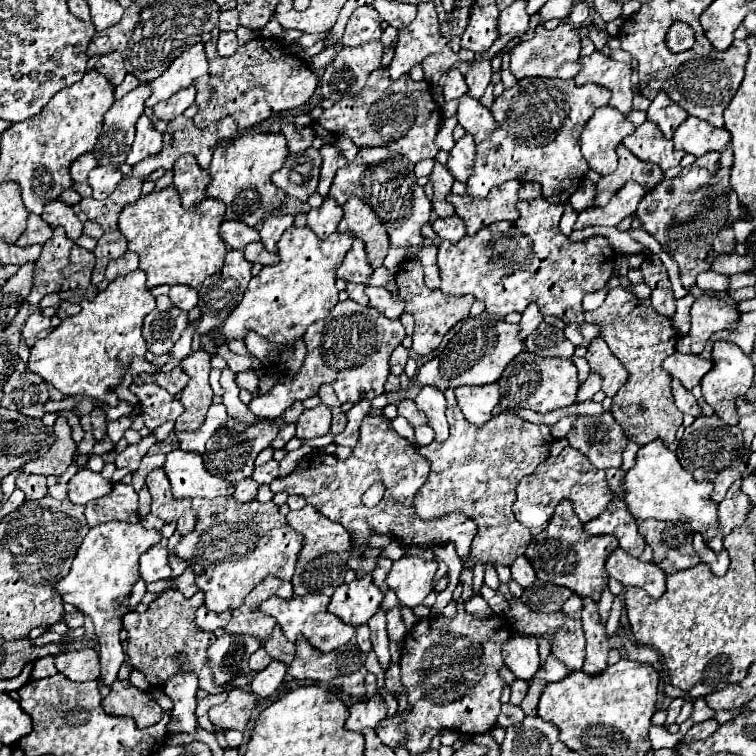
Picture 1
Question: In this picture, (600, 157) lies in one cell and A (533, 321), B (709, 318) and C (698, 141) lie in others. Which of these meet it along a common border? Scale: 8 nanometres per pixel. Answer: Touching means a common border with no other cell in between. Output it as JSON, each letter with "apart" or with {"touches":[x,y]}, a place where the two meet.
{"A":"apart","B":"apart","C":"apart"}

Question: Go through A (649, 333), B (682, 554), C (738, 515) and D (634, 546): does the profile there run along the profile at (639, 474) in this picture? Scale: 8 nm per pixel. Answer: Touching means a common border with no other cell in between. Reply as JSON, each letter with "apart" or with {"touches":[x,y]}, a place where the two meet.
{"A":{"touches":[652,441]},"B":{"touches":[669,521]},"C":{"touches":[717,520]},"D":{"touches":[628,509]}}

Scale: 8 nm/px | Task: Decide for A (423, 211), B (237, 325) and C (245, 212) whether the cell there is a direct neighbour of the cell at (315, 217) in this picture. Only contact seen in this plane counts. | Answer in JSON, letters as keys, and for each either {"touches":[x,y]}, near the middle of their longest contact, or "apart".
{"A":{"touches":[335,200]},"B":{"touches":[317,235]},"C":"apart"}

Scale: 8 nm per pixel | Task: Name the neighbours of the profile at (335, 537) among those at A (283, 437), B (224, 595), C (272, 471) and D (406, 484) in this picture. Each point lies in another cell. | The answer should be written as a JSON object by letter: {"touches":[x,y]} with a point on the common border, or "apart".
{"A":"apart","B":{"touches":[301,547]},"C":"apart","D":{"touches":[333,521]}}

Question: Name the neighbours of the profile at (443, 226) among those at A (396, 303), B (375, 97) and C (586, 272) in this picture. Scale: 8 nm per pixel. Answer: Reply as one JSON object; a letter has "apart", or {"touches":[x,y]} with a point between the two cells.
{"A":"apart","B":"apart","C":{"touches":[455,241]}}

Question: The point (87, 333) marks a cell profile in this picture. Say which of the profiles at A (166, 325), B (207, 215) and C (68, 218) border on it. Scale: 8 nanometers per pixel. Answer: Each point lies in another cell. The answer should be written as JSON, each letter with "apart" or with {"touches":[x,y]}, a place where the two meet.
{"A":{"touches":[143,321]},"B":{"touches":[145,278]},"C":"apart"}

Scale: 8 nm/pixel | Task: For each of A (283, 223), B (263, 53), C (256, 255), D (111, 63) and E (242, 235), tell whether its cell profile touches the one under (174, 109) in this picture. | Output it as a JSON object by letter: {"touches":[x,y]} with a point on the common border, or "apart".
{"A":"apart","B":{"touches":[195,92]},"C":"apart","D":"apart","E":"apart"}

